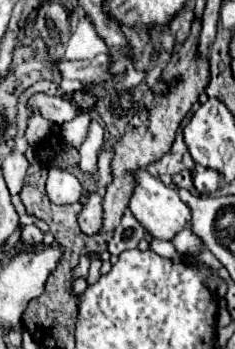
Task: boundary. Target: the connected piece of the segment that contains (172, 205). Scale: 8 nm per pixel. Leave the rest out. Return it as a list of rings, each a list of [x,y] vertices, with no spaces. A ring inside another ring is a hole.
[[[145,169],[129,171],[135,177],[135,189],[129,201],[129,209],[135,215],[135,219],[157,239],[173,239],[175,233],[179,233],[189,223],[189,209],[183,205],[179,195],[173,187],[167,187],[159,177],[149,175]]]

